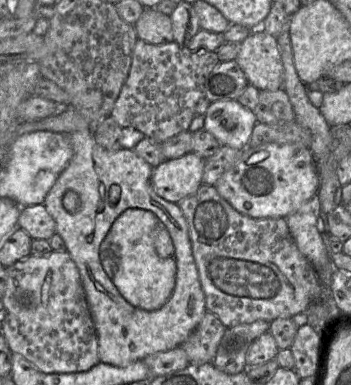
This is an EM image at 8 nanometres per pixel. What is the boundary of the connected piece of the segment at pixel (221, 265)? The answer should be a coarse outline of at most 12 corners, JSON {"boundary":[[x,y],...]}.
{"boundary":[[202,184],[177,204],[225,327],[325,297],[285,218]]}

